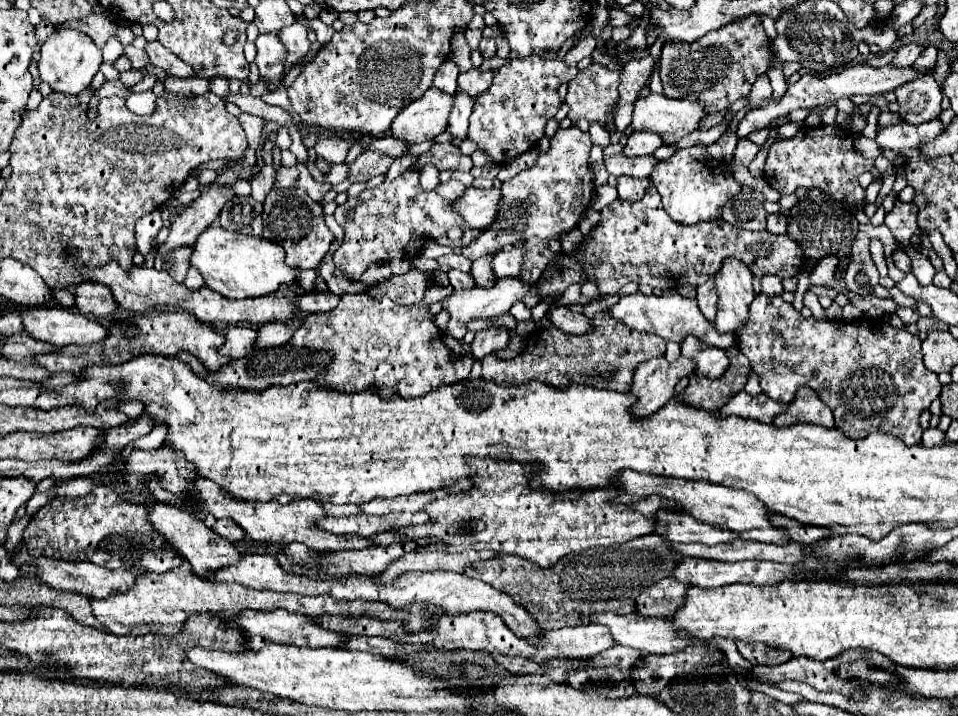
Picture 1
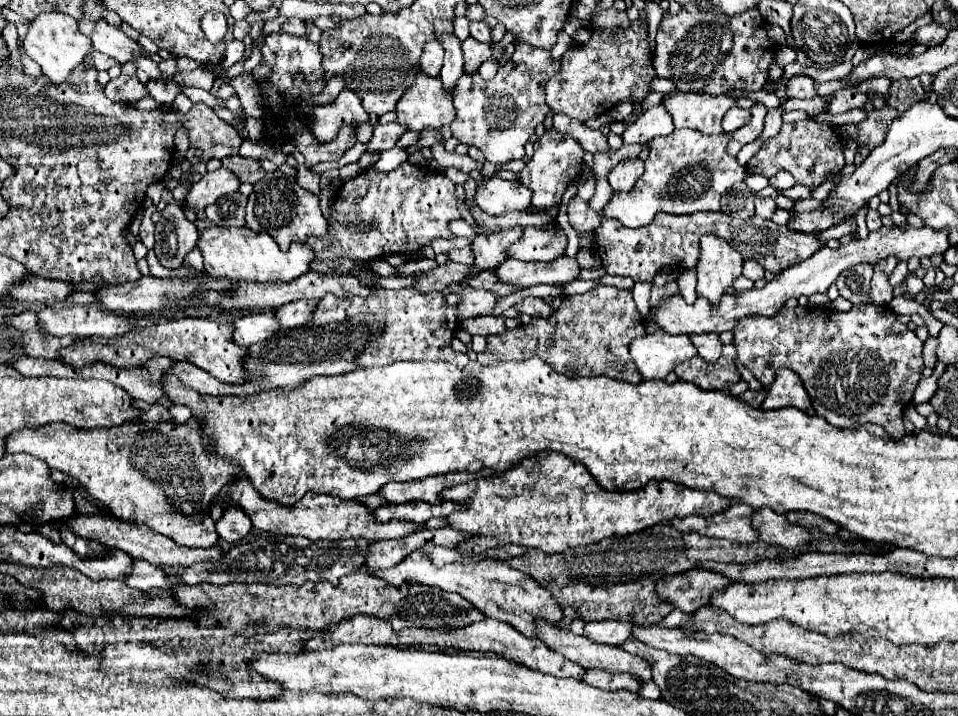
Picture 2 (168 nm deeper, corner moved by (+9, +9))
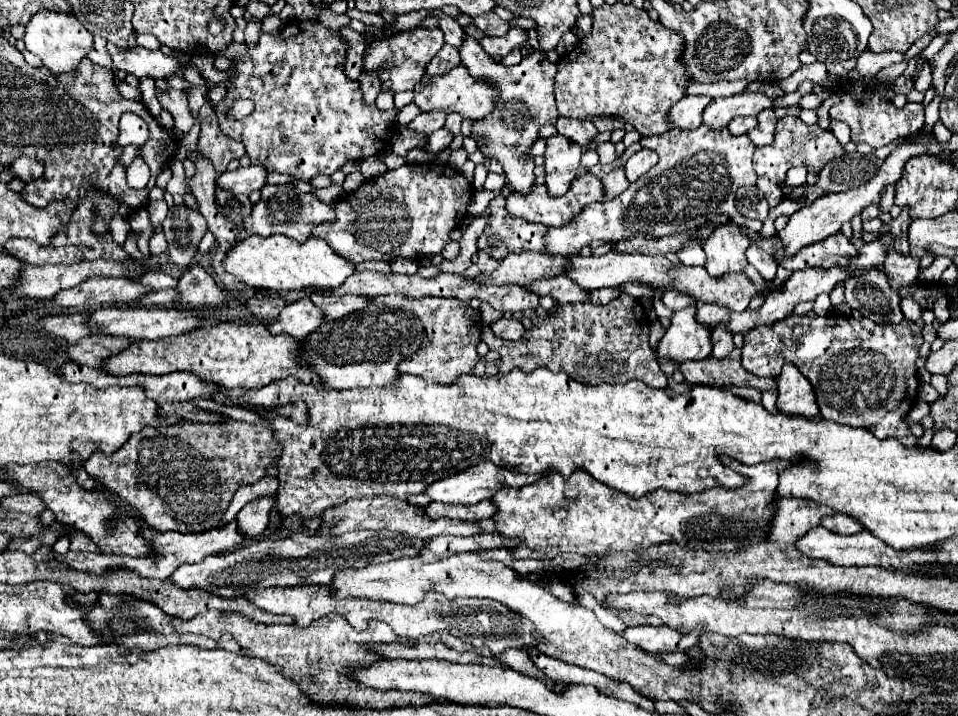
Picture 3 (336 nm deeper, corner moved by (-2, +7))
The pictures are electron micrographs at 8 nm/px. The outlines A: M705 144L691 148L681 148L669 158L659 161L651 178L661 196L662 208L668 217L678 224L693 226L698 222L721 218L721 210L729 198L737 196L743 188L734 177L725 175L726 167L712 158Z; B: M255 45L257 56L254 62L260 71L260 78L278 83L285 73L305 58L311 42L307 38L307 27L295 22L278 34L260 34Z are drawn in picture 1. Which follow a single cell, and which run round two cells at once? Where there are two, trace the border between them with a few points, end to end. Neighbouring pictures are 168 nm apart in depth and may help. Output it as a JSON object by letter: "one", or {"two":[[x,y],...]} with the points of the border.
{"A":"one","B":{"two":[[277,34],[287,51],[283,64],[285,72]]}}

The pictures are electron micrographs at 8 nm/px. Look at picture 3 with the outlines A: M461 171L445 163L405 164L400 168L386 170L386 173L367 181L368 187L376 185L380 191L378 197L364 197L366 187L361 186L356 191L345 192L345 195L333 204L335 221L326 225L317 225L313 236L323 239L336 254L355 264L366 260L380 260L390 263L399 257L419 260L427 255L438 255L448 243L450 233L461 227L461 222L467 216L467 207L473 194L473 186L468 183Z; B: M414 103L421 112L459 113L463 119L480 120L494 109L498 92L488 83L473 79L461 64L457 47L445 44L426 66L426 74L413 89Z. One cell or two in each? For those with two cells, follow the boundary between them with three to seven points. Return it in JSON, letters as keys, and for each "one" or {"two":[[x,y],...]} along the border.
{"A":"one","B":{"two":[[460,64],[450,68],[445,73],[426,74]]}}

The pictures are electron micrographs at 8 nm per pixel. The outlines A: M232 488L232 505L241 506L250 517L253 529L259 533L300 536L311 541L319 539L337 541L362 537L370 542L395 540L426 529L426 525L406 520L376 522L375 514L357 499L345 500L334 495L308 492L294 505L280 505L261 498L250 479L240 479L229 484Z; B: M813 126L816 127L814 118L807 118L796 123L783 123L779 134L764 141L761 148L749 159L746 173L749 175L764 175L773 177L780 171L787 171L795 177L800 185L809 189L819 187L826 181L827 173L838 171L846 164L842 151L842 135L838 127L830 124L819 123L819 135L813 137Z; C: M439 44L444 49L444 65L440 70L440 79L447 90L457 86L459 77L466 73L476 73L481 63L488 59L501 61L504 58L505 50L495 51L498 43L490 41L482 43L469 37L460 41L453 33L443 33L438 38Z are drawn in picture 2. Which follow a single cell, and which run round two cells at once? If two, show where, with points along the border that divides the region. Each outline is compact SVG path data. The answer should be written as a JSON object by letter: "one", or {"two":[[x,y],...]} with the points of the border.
{"A":"one","B":"one","C":{"two":[[462,42],[463,57],[464,71]]}}

